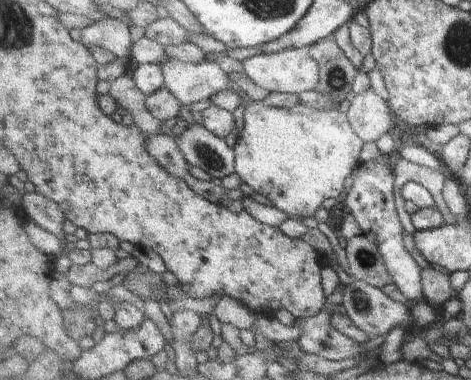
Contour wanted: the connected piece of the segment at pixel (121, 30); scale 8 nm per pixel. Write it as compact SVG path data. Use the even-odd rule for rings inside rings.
M106 19L102 23L92 23L80 30L80 42L89 50L90 47L102 47L118 58L131 59L133 44L130 39L130 24L118 19Z

